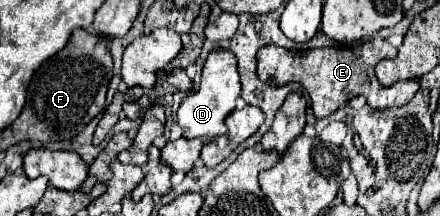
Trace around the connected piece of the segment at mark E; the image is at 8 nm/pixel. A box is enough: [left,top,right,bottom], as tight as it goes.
[257,38,417,118]

